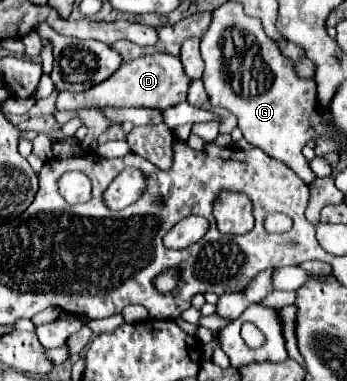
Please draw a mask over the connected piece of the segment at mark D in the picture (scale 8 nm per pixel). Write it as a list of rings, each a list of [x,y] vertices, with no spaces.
[[[154,53],[138,57],[130,63],[122,63],[118,73],[110,77],[106,83],[88,89],[86,93],[58,93],[56,111],[78,111],[90,107],[152,107],[152,109],[168,109],[182,101],[186,101],[190,79],[186,77],[182,63],[178,57],[168,53]]]

